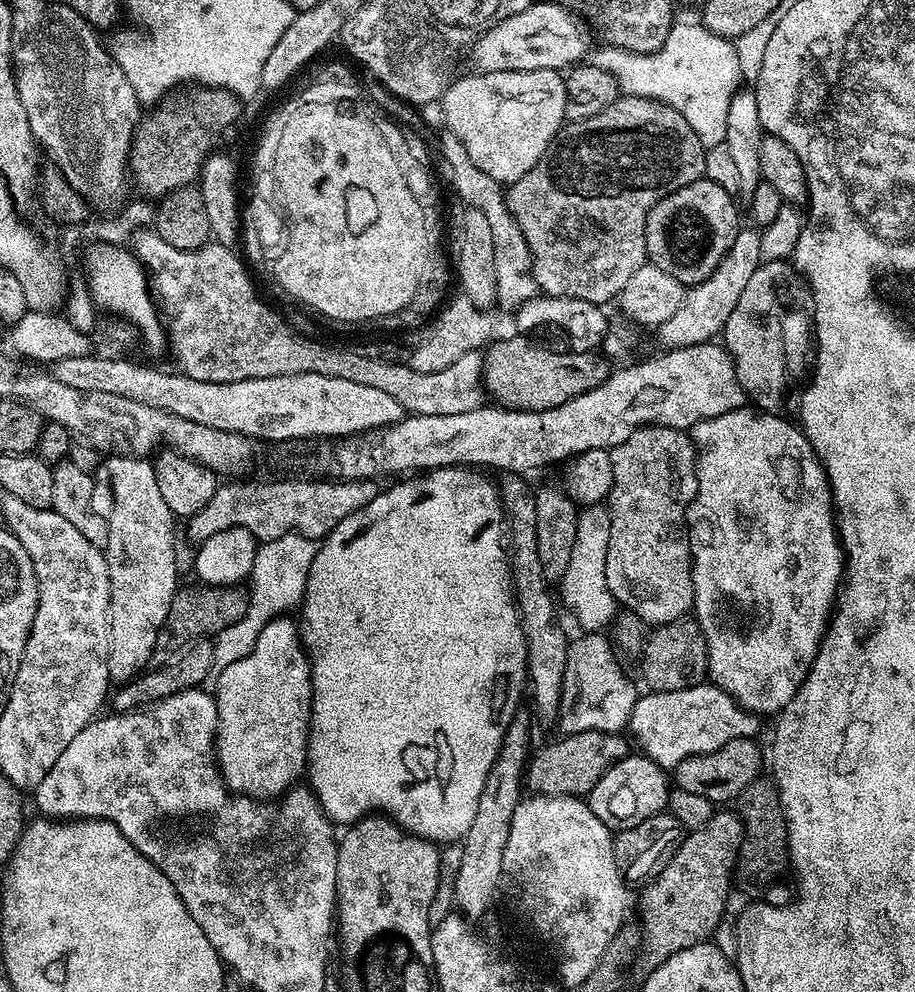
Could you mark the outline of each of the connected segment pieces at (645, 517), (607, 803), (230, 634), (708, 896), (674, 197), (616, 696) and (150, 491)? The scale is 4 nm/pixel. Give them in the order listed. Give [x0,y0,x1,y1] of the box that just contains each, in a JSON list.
[[606,424,696,626],[587,754,670,830],[214,531,317,669],[640,810,744,969],[646,178,742,286],[558,630,638,734],[94,454,176,685]]

